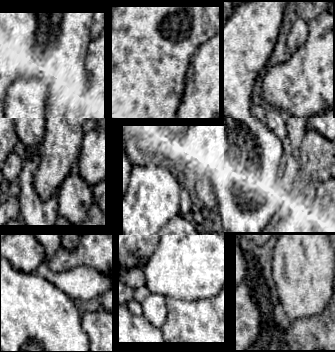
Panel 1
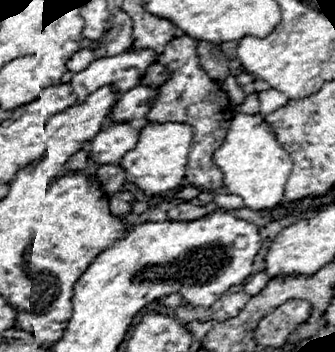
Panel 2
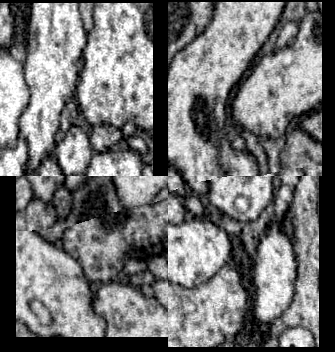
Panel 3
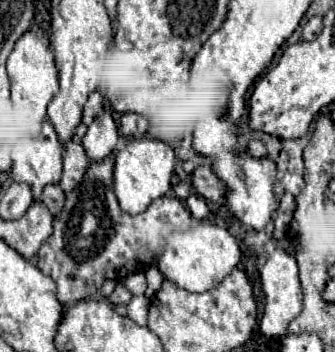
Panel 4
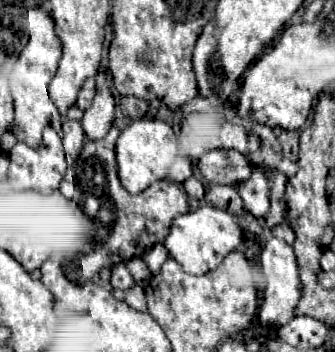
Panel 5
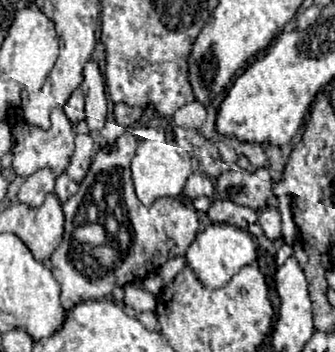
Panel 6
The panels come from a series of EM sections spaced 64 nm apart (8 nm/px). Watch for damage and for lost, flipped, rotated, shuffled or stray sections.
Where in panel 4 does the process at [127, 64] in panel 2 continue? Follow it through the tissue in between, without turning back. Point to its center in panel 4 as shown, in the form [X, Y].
[38, 162]

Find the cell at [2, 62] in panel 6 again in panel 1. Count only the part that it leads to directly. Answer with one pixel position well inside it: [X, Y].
[26, 101]

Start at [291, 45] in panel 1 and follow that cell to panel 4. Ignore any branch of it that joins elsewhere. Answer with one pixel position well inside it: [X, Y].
[315, 27]

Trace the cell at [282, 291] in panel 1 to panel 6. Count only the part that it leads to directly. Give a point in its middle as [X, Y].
[296, 326]

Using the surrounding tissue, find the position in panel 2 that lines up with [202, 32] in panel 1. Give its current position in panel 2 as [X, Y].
[62, 306]

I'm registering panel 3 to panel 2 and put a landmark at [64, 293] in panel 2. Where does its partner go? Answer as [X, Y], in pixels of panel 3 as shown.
[179, 42]

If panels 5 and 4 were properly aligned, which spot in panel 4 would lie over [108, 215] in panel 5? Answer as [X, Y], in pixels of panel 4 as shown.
[110, 230]

